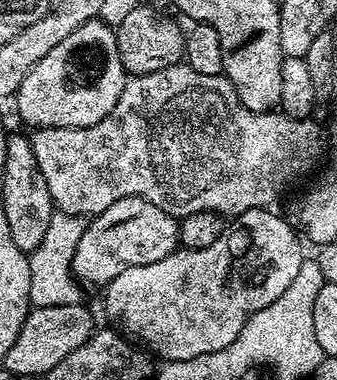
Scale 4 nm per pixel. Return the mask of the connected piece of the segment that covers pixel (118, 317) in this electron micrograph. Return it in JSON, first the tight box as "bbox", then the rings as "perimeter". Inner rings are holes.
{"bbox":[103,208,306,362],"perimeter":[[[271,208],[251,209],[239,214],[233,220],[236,222],[217,241],[201,249],[180,247],[175,253],[166,255],[166,259],[158,259],[158,263],[130,267],[119,273],[103,290],[104,309],[113,321],[109,322],[133,342],[149,350],[156,349],[155,356],[164,357],[160,359],[165,362],[195,361],[202,355],[220,351],[234,343],[252,315],[262,311],[262,307],[270,307],[270,303],[274,303],[274,299],[278,299],[278,295],[294,283],[294,275],[298,275],[306,259],[306,253],[300,246],[301,234],[294,228],[293,222],[283,221],[272,212]]]}

